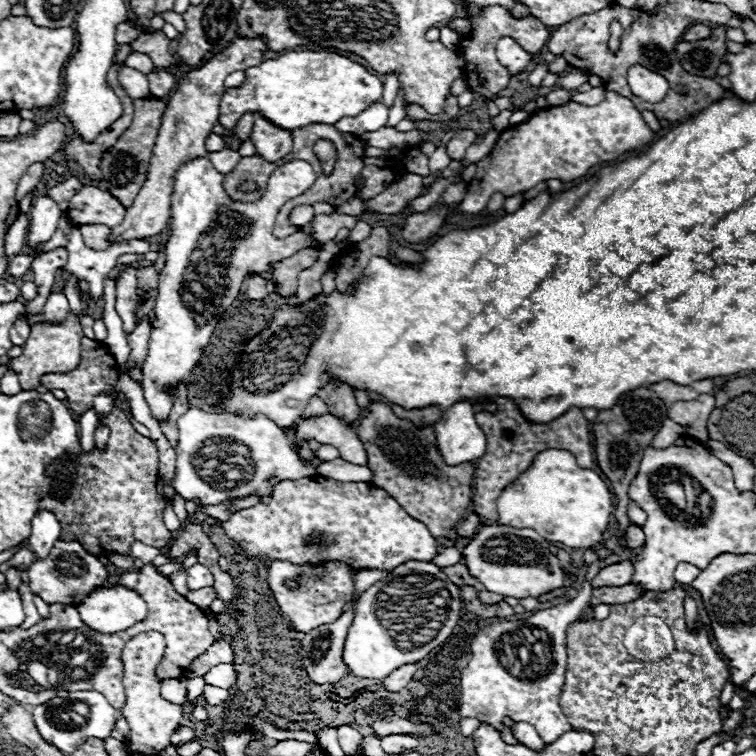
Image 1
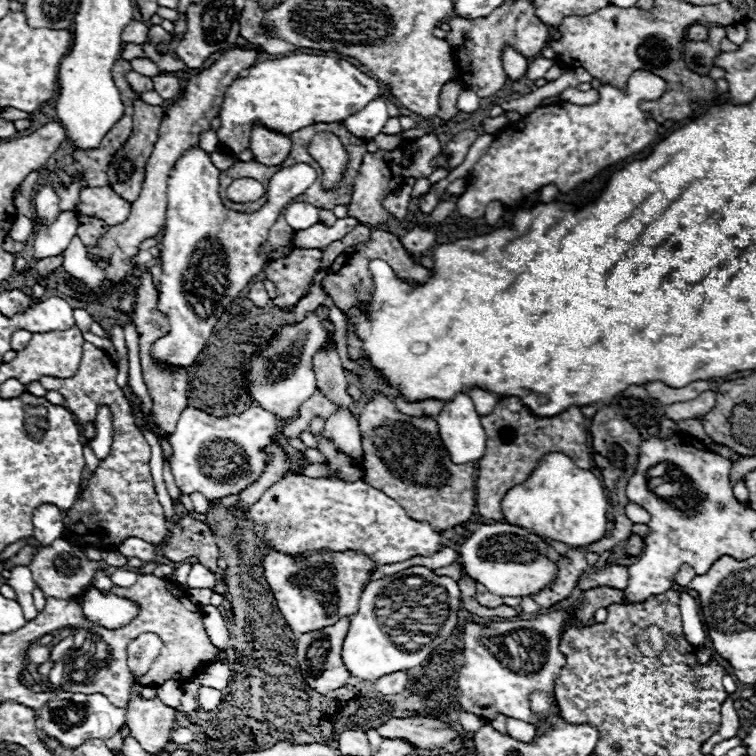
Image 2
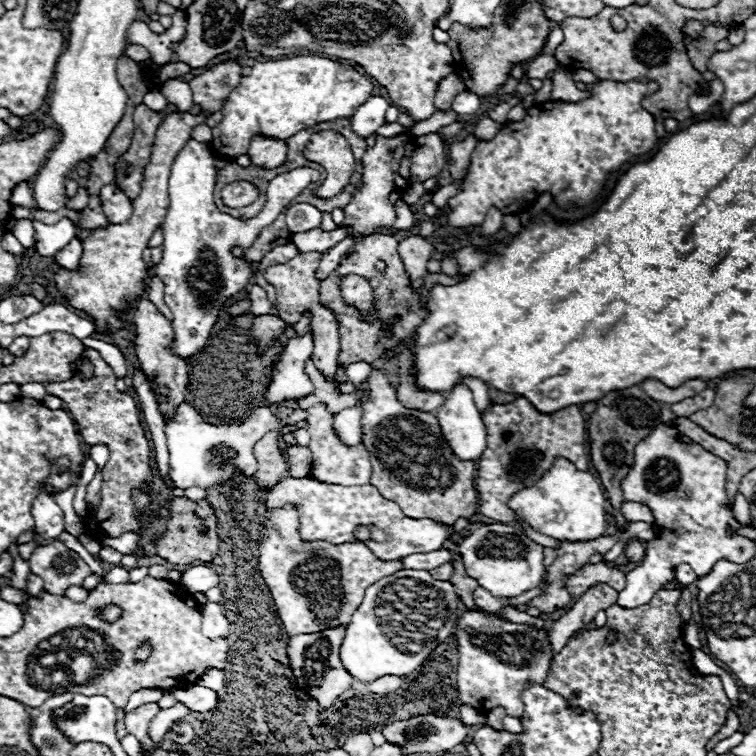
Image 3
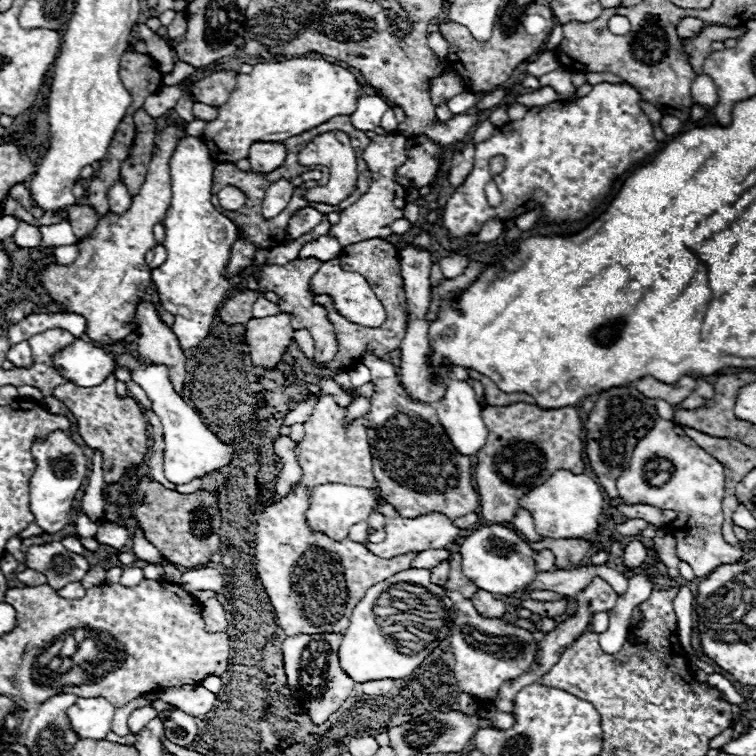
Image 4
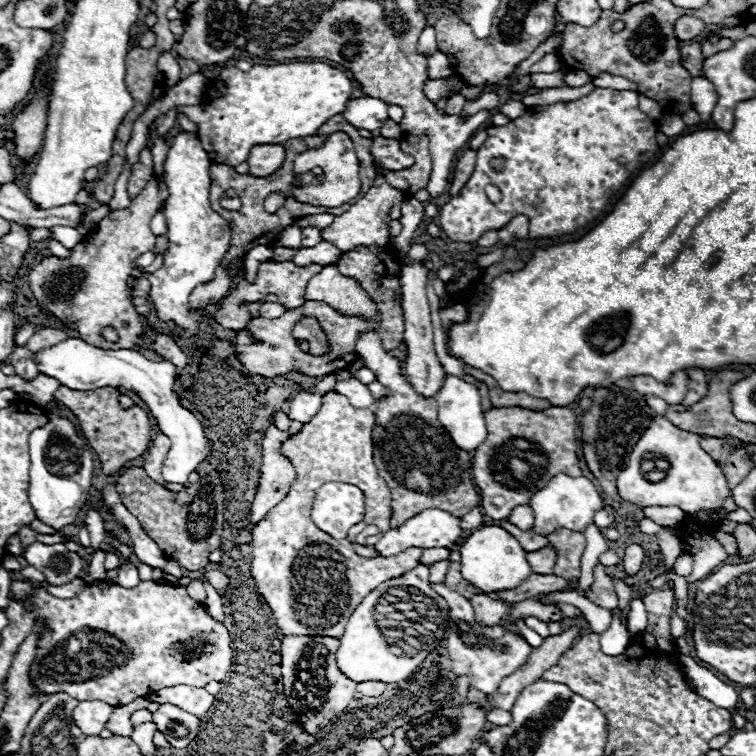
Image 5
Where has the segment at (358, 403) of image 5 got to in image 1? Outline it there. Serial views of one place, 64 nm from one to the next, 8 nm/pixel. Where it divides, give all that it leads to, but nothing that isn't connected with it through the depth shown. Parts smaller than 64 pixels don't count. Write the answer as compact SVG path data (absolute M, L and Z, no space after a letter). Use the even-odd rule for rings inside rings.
M320 416L320 418L304 418L296 424L298 440L316 440L320 444L332 444L340 450L340 456L352 464L366 466L366 450L354 432L354 426L346 426L336 416Z

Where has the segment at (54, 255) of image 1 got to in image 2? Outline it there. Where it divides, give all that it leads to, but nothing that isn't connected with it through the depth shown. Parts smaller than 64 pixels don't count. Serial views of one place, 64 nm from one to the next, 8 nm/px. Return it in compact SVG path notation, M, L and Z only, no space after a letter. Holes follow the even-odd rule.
M58 254L58 256L48 256L48 258L42 258L42 260L38 260L36 262L36 270L38 270L38 274L52 274L56 268L60 268L62 266L62 254Z

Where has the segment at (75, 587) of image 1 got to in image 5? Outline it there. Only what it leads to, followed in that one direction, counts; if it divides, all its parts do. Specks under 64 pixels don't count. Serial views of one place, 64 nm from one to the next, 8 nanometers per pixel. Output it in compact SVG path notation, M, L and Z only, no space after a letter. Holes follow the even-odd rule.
M34 542L24 550L24 560L38 568L48 584L66 584L74 578L82 578L86 570L86 562L76 554L66 550L66 546L60 544L42 544Z

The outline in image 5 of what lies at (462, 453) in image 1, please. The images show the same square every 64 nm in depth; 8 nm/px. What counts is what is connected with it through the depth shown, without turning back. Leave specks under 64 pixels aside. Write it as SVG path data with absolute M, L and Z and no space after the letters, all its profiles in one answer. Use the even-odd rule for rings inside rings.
M446 376L446 382L434 400L438 408L438 420L448 430L448 434L452 436L452 442L458 448L464 448L464 452L472 452L486 440L486 424L484 424L484 412L480 406L480 392L474 384L468 384L456 376Z

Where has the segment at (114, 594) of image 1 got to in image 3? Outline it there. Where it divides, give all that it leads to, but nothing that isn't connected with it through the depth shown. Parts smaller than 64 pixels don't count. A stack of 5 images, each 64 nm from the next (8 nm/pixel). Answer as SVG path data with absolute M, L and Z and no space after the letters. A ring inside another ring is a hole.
M108 604L108 606L104 606L104 608L100 610L100 616L102 616L104 620L108 620L108 622L118 622L118 620L120 620L120 614L124 614L122 608L120 608L120 606L114 606L114 604Z

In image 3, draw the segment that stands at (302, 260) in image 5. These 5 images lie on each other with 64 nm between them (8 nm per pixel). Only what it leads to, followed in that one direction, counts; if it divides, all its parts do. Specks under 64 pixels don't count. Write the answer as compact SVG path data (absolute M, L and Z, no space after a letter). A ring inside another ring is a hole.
M338 226L330 232L324 232L322 228L312 228L308 232L300 232L292 236L292 242L300 252L326 252L340 240L344 240L350 232L350 226Z

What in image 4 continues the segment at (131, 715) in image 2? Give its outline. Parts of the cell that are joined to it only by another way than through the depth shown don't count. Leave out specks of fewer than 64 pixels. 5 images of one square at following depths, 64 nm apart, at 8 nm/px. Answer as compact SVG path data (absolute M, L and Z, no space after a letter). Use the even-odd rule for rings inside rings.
M150 704L144 706L144 708L136 708L136 710L132 712L132 716L128 718L128 728L132 730L132 734L138 734L156 714L158 714L158 710L152 708Z

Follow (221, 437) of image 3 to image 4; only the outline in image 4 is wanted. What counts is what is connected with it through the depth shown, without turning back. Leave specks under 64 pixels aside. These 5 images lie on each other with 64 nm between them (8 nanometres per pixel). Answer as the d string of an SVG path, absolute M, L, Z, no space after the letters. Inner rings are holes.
M120 354L120 364L126 366L132 372L132 380L144 388L146 396L152 402L152 410L156 416L160 416L164 442L166 442L166 456L164 456L164 474L166 478L180 486L188 484L194 478L204 478L206 474L212 474L224 466L228 466L236 456L232 456L232 446L224 444L212 430L206 428L202 422L202 416L192 410L182 398L176 396L168 370L164 366L146 366L140 360L134 360L130 354Z

